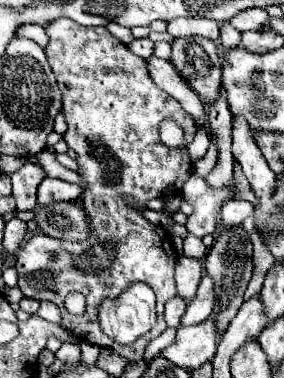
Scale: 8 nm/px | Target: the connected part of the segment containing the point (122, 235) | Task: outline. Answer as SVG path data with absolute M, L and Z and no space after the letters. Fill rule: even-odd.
M61 18L47 24L45 32L49 36L45 52L63 94L63 114L69 126L63 140L77 152L79 176L93 176L85 180L87 186L81 194L89 218L89 236L81 242L57 240L47 234L35 234L25 240L17 252L17 286L27 298L55 302L63 314L63 328L73 336L81 336L89 344L113 348L121 356L139 362L147 344L167 328L163 306L177 294L173 278L177 254L169 232L147 222L123 198L135 198L143 210L149 200L161 198L161 194L179 194L191 174L189 154L185 146L167 148L159 140L159 126L163 120L177 122L185 132L185 144L193 140L197 126L175 98L151 82L145 60L129 52L107 28L85 28L69 18ZM135 282L151 286L157 294L157 324L137 342L123 346L101 330L99 304L107 298L117 298ZM69 292L81 292L87 298L87 310L81 316L73 316L65 308L63 302Z

